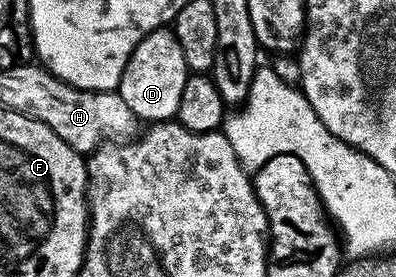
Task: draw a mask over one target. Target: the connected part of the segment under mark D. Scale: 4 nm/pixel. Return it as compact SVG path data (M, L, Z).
M172 28L156 29L137 44L131 59L127 59L127 67L123 67L123 75L115 91L123 103L131 107L138 122L172 121L179 111L183 83L187 83L190 75L191 71L183 59L183 47L179 47L179 39Z

